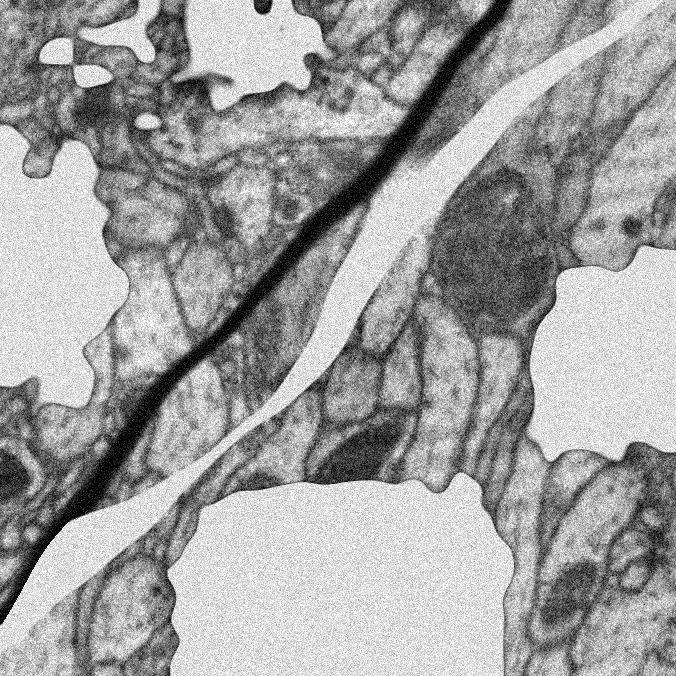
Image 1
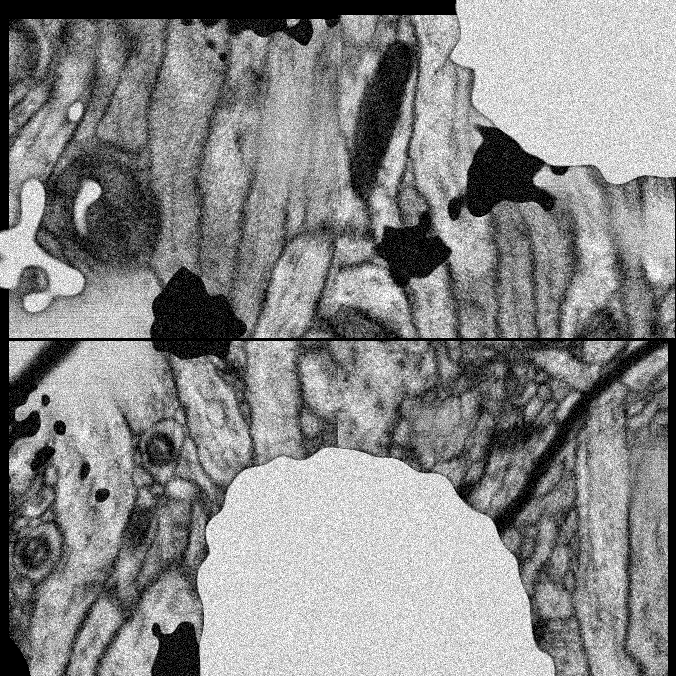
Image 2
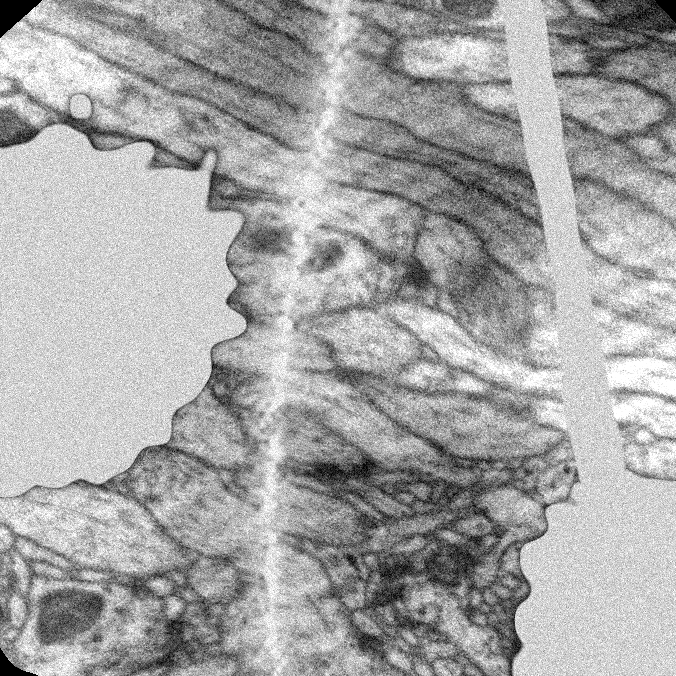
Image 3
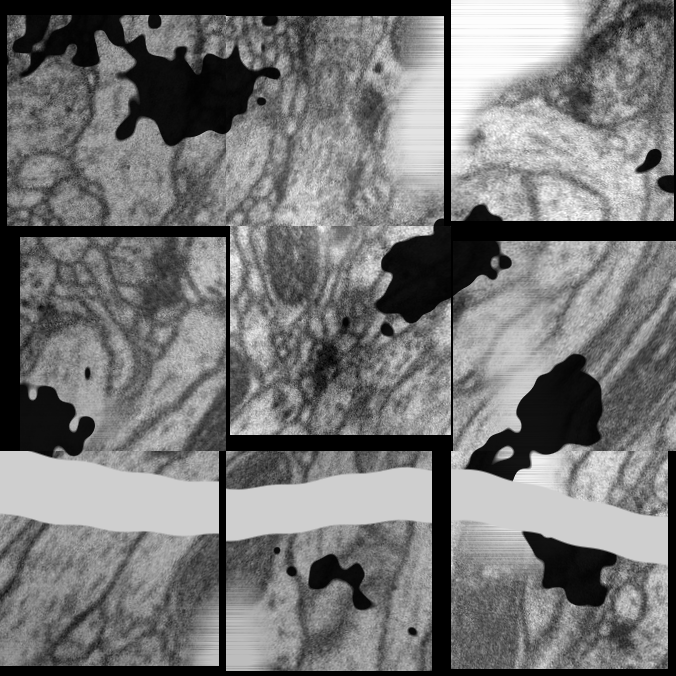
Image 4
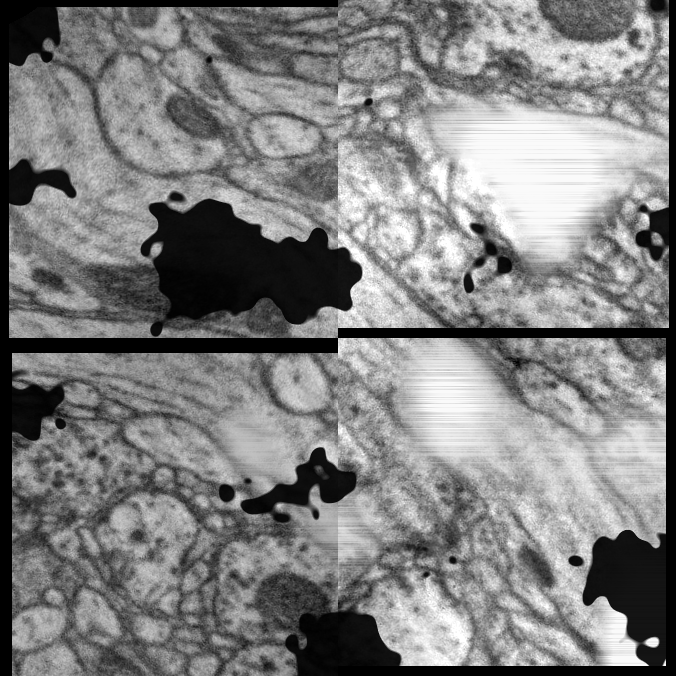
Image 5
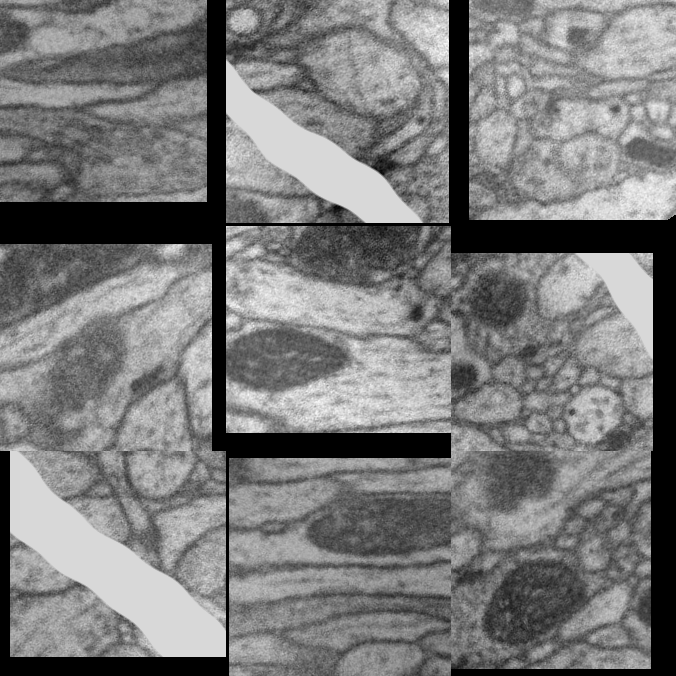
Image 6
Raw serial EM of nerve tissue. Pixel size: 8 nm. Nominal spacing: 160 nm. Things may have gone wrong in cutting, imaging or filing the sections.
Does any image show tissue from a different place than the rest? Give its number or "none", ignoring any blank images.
5

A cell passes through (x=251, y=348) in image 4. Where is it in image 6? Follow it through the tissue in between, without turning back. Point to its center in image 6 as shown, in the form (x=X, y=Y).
(x=604, y=607)

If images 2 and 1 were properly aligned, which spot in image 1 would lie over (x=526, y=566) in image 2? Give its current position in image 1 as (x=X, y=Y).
(x=273, y=196)

